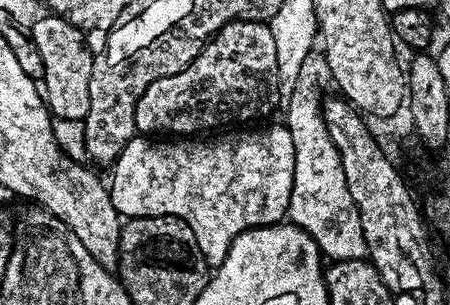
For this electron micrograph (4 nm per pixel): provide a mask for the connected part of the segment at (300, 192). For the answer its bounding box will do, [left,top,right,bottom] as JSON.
[283,53,369,263]

